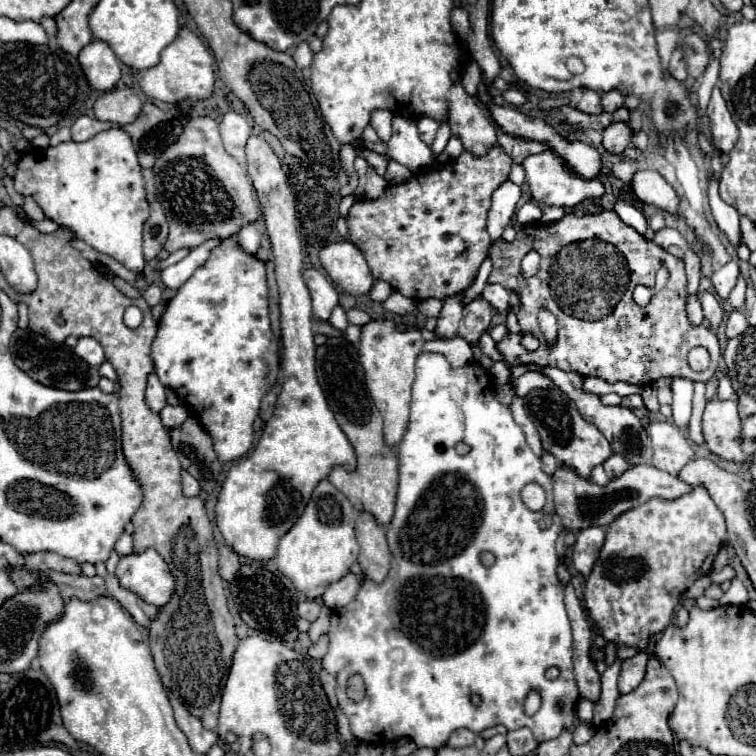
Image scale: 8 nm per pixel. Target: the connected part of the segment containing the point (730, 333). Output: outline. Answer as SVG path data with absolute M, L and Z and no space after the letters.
M735 310L735 312L731 312L729 318L727 318L725 336L727 336L727 338L735 338L735 336L743 334L743 332L747 330L747 326L749 326L749 324L747 324L747 320L745 320L745 314L739 312L739 310Z

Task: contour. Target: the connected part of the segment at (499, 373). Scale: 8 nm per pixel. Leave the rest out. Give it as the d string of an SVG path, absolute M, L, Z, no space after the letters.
M493 362L493 366L489 368L489 374L491 374L493 382L499 386L507 384L507 380L509 380L509 368L505 362Z

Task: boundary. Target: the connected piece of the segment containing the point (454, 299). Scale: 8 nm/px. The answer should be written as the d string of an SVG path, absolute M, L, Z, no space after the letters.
M461 294L451 296L445 300L443 310L439 314L437 320L437 328L435 328L435 336L441 340L449 340L457 336L457 328L459 328L459 320L463 318L463 304L461 304Z

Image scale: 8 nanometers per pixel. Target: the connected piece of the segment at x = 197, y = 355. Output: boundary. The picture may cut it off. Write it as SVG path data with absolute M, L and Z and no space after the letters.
M235 236L225 238L209 260L177 290L167 302L165 314L159 320L157 338L151 348L155 374L161 384L181 394L183 404L189 404L215 442L219 462L233 462L253 446L253 422L259 414L263 394L275 384L279 374L279 342L273 338L269 324L265 264L235 246Z

